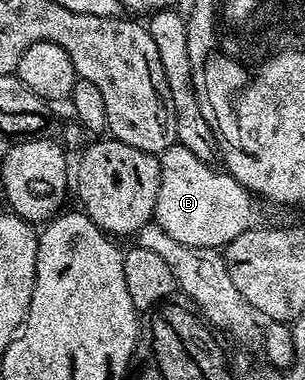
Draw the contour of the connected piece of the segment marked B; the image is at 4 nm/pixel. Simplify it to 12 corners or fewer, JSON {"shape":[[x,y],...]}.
{"shape":[[178,144],[158,159],[154,221],[222,248],[256,225],[233,175]]}

